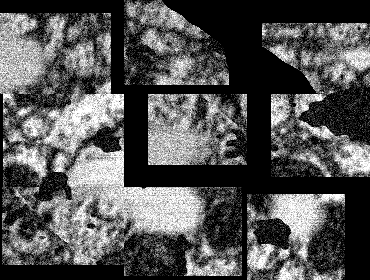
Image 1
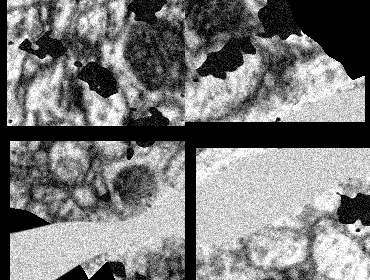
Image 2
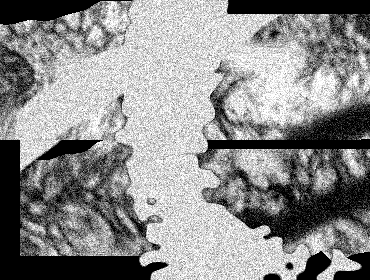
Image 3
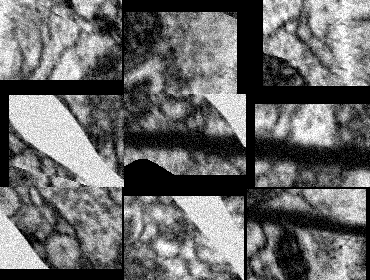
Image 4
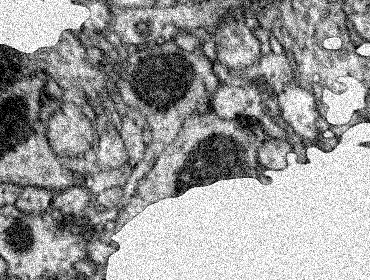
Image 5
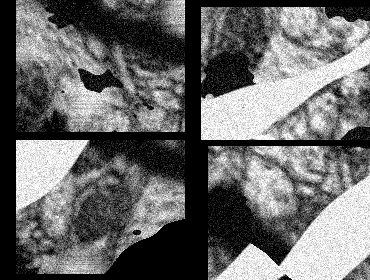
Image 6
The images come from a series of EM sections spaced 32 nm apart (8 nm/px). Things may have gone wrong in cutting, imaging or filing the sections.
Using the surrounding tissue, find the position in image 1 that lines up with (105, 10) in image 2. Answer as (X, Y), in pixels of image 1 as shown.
(91, 42)

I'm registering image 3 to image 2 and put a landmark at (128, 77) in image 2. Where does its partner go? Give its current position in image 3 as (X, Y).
(262, 206)

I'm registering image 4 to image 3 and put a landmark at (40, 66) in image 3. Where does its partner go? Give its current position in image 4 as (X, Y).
(173, 16)

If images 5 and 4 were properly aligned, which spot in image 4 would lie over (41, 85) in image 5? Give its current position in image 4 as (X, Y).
(174, 60)

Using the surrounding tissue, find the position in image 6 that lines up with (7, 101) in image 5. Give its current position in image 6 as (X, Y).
(237, 11)

